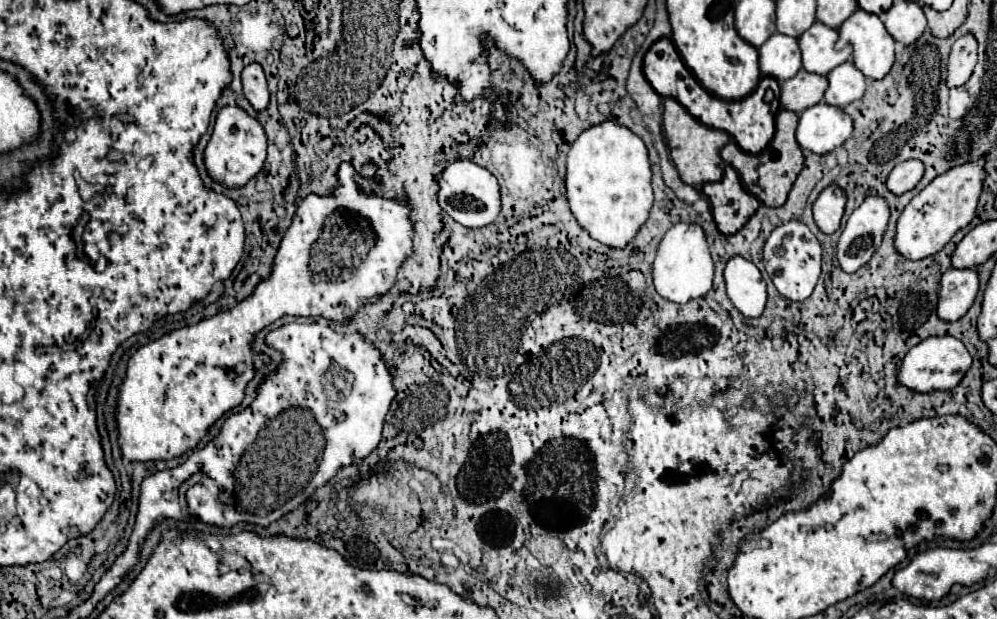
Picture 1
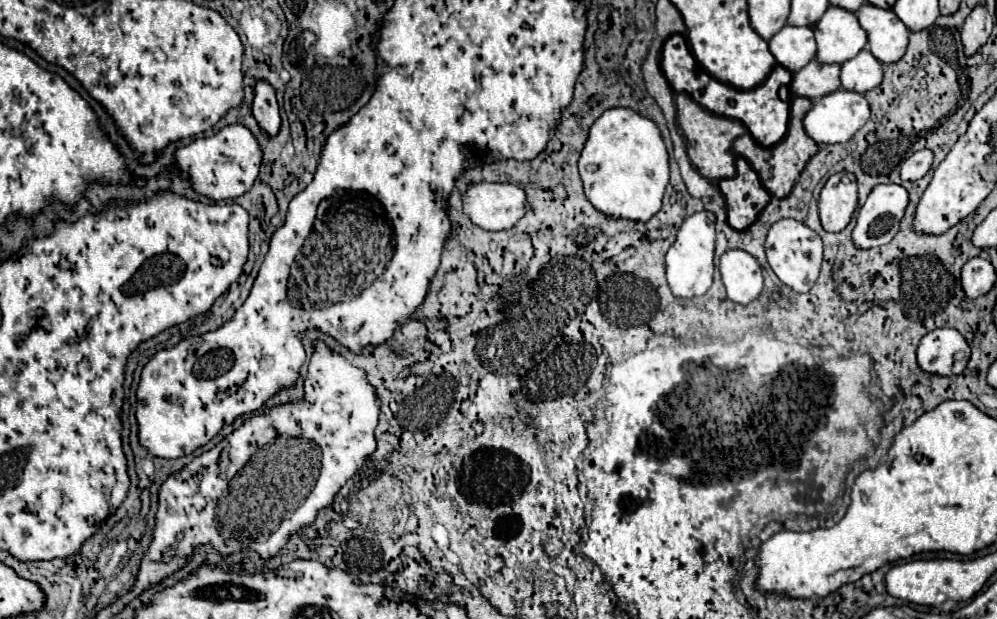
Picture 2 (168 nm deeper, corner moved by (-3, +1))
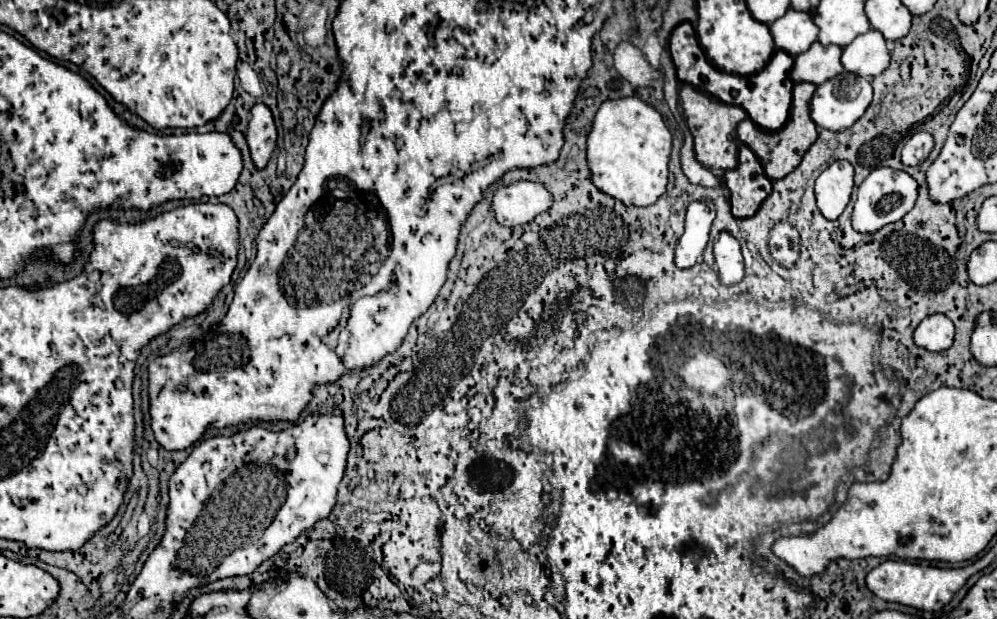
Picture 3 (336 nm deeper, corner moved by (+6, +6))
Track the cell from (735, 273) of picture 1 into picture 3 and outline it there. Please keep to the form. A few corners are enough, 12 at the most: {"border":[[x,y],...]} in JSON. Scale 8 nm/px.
{"border":[[729,232],[715,242],[715,262],[725,286],[745,274],[741,246]]}

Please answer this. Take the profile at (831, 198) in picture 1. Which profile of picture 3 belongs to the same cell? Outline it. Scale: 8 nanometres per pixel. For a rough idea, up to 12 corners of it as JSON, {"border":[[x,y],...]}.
{"border":[[835,160],[815,182],[821,214],[835,220],[853,190],[853,166]]}

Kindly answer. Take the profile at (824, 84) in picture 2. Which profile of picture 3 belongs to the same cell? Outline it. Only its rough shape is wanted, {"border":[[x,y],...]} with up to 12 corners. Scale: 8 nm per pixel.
{"border":[[815,42],[795,56],[793,82],[825,80],[843,72],[841,46]]}

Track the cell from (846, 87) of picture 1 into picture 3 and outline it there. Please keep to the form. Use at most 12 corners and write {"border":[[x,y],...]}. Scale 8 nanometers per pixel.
{"border":[[873,28],[845,46],[841,62],[857,76],[877,76],[891,60]]}

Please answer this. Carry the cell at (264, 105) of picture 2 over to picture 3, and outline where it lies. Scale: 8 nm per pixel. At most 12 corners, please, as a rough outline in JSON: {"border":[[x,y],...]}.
{"border":[[255,104],[247,144],[257,170],[275,150],[277,130],[265,104]]}

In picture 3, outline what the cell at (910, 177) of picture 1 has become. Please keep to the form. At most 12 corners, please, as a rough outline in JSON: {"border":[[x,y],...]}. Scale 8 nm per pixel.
{"border":[[915,132],[901,152],[905,166],[919,166],[933,150],[929,132]]}

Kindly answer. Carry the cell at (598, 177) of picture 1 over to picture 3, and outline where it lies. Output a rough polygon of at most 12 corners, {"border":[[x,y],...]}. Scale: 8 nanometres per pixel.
{"border":[[637,96],[601,104],[587,138],[599,190],[665,192],[673,134]]}

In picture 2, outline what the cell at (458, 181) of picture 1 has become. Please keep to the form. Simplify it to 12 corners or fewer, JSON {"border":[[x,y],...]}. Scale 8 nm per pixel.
{"border":[[470,183],[464,213],[488,231],[510,229],[526,209],[512,183]]}

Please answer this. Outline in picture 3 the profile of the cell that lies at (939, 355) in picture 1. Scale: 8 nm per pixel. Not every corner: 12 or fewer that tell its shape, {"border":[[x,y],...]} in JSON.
{"border":[[931,314],[915,328],[915,344],[943,352],[953,344],[953,322]]}

